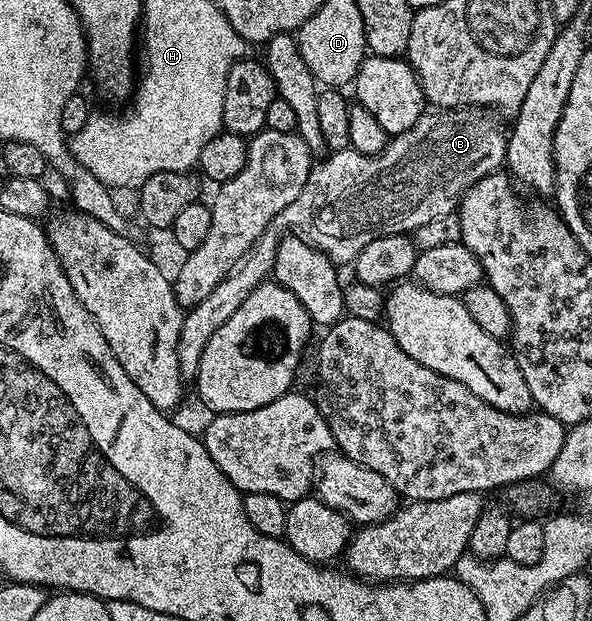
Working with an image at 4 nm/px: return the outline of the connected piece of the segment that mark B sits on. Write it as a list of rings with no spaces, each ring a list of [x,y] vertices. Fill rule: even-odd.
[[[481,106],[451,108],[446,112],[425,112],[417,124],[413,124],[413,128],[394,135],[387,147],[378,154],[362,154],[348,148],[328,153],[319,160],[324,162],[316,161],[309,180],[305,180],[305,188],[301,188],[301,196],[297,196],[289,208],[282,210],[267,225],[264,234],[255,241],[253,248],[249,248],[247,257],[228,272],[227,278],[221,280],[221,284],[217,284],[217,288],[213,288],[205,300],[184,313],[179,337],[179,371],[184,383],[194,383],[201,364],[201,352],[205,344],[209,344],[209,336],[213,336],[213,332],[217,332],[217,328],[221,328],[221,324],[225,324],[225,320],[229,320],[229,316],[241,308],[245,296],[249,296],[253,288],[268,281],[275,268],[275,253],[281,236],[290,232],[302,238],[308,246],[316,246],[332,262],[351,264],[361,248],[365,248],[365,244],[373,244],[373,240],[381,236],[411,234],[421,228],[421,224],[429,224],[429,220],[438,220],[440,216],[456,213],[463,193],[477,184],[477,180],[496,173],[506,163],[508,131],[494,117],[498,118],[490,109]]]

